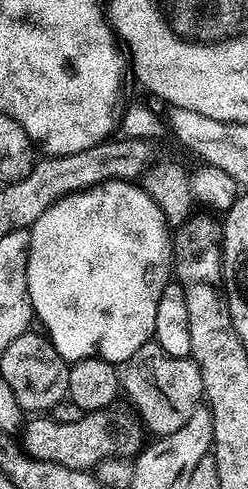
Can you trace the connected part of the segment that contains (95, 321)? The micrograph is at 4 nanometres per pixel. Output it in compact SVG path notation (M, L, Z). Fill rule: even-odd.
M105 180L94 188L85 188L81 192L73 192L49 209L33 223L29 233L29 261L27 262L27 290L31 298L31 306L36 319L43 324L44 335L59 350L59 354L67 362L74 362L89 357L108 360L114 365L120 365L129 360L139 346L150 343L154 339L155 306L159 306L159 298L165 285L170 283L173 267L173 242L170 225L165 222L165 215L155 206L155 202L143 191L140 183L128 180Z

